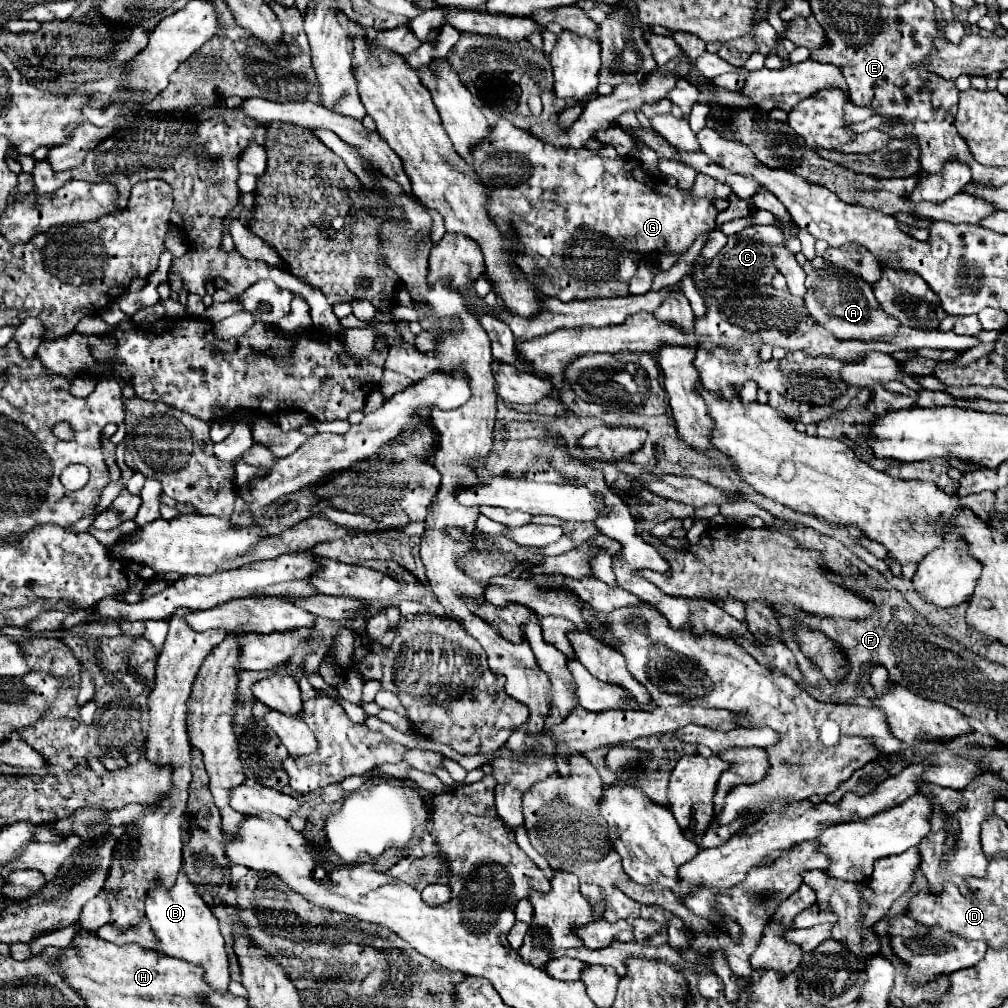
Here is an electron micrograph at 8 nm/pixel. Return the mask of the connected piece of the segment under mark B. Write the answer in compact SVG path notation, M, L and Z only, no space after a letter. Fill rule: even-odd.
M184 870L178 874L178 880L170 890L162 888L162 884L154 884L154 888L148 892L146 898L146 918L158 940L158 946L154 948L158 956L180 958L200 966L204 970L204 982L214 992L220 994L228 992L228 984L230 984L228 954L224 948L224 938L218 928L218 920L210 912L208 904L196 894L196 888L192 886Z

